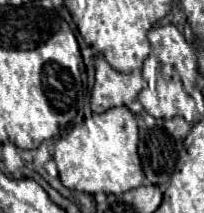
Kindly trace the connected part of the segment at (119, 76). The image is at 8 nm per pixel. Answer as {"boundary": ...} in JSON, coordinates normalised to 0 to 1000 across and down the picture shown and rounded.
{"boundary":[[[505,268],[466,286],[466,408],[446,437],[446,521],[505,531],[544,502],[632,493],[701,418],[691,333],[583,343]]]}

